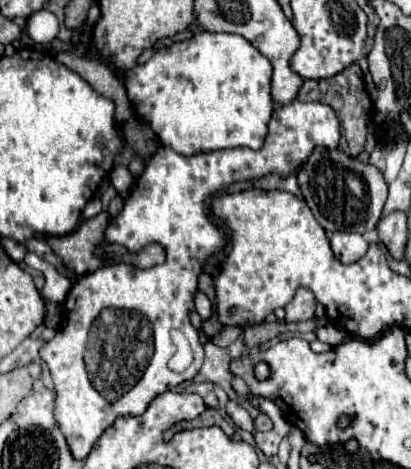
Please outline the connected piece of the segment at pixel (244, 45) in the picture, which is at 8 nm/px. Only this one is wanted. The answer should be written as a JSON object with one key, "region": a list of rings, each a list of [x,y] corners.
{"region":[[[204,31],[196,33],[188,41],[160,49],[152,55],[148,63],[126,71],[124,85],[128,91],[128,99],[136,107],[136,113],[160,137],[162,145],[188,157],[196,153],[232,147],[260,149],[268,133],[270,115],[274,111],[274,101],[270,97],[270,77],[270,61],[244,37]]]}

